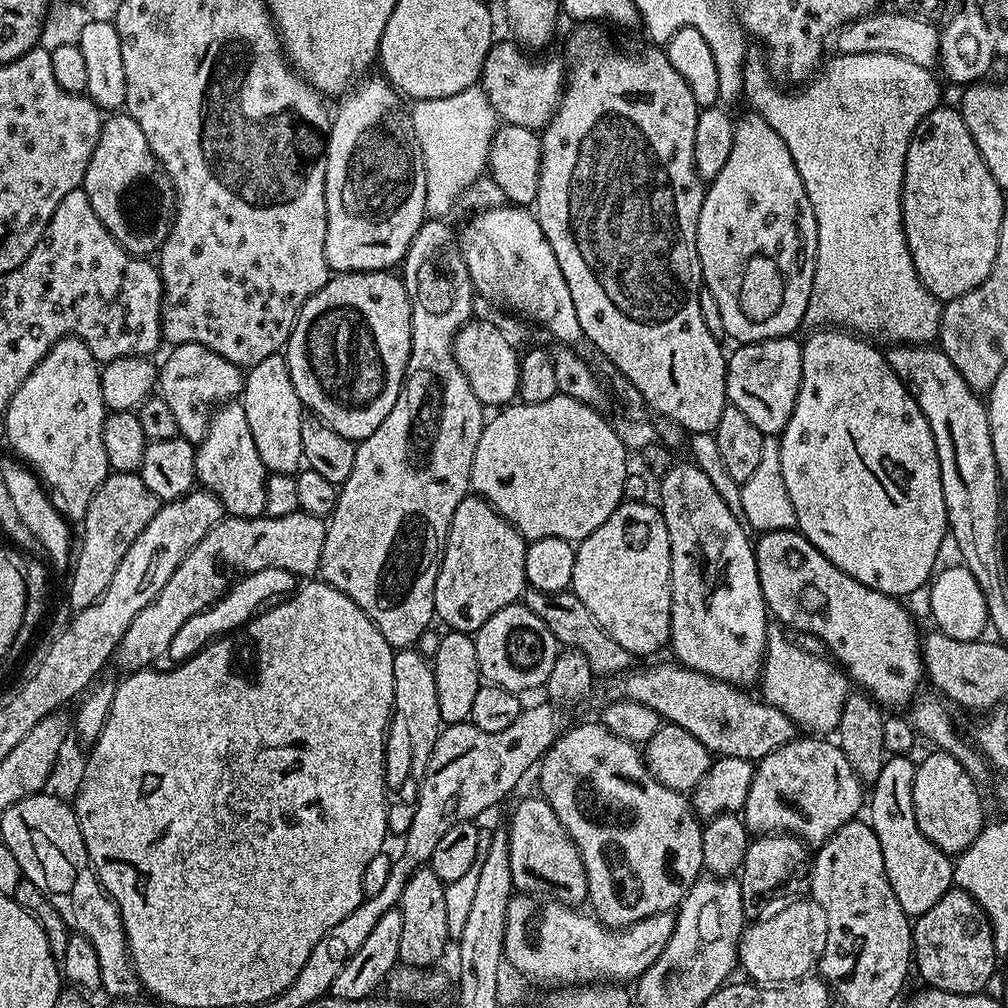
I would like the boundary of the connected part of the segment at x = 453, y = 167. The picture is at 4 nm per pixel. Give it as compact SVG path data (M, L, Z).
M477 86L462 90L462 94L450 94L450 98L417 100L411 105L410 119L416 141L422 150L426 170L425 213L432 218L447 217L447 212L456 204L456 195L466 191L480 175L485 175L488 167L488 151L492 145L492 139L496 137L498 127L496 111L494 106L490 106L484 89Z

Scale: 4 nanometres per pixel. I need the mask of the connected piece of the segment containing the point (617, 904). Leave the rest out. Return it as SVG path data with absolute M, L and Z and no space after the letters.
M599 722L593 724L576 724L572 729L561 731L556 737L548 753L544 755L542 763L539 765L540 788L542 799L558 814L558 822L570 834L570 838L578 846L582 854L582 862L586 866L586 882L588 883L587 903L592 904L591 911L597 920L602 924L607 924L609 928L629 928L634 922L646 918L650 914L659 912L671 912L677 907L691 886L704 872L704 859L702 858L702 834L704 833L701 821L695 812L689 797L682 792L676 792L670 786L666 786L652 775L647 764L642 759L642 752L637 745L626 742L626 738L618 738L618 734L610 734L606 726Z

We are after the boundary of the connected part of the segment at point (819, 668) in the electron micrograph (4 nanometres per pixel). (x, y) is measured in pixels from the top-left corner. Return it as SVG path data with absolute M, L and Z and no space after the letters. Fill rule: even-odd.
M780 626L769 627L768 641L764 651L764 667L758 681L758 688L761 688L763 699L773 704L786 718L790 718L797 726L797 729L806 731L808 734L832 734L840 725L842 718L842 706L846 702L850 691L850 681L843 668L833 662L827 655L816 655L807 653L802 647L795 644L792 638L786 635L785 629Z

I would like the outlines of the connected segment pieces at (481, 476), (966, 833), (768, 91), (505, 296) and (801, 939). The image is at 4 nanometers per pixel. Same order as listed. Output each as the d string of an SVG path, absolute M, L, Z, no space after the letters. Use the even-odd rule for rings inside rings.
M559 394L554 398L549 398L547 402L534 402L533 404L513 402L501 407L493 415L497 416L493 420L491 417L485 423L482 438L478 438L478 450L474 450L474 462L470 466L471 491L481 500L486 501L499 516L509 520L520 531L525 541L531 542L542 538L562 538L573 542L585 540L587 536L594 534L594 530L598 530L598 526L602 526L602 522L606 522L606 518L610 518L610 514L614 514L616 507L624 500L624 483L630 471L630 465L628 465L629 450L619 440L613 425L609 422L607 424L596 412L599 411L591 404L583 404L574 398Z
M932 750L924 761L916 764L914 774L914 818L918 822L918 830L922 830L922 834L926 834L930 842L934 842L934 846L946 853L965 852L974 842L974 838L978 838L978 834L986 827L984 804L980 801L980 792L976 788L979 788L977 780L966 771L962 762L958 762L958 758L939 750Z
M749 51L742 74L742 100L749 104L751 111L770 122L774 134L786 142L786 150L790 150L790 158L794 158L794 166L798 166L802 186L806 186L806 198L810 198L810 206L814 206L818 250L804 324L812 330L835 326L872 342L889 340L887 343L892 346L931 345L940 334L942 304L926 290L922 278L918 278L906 242L904 163L918 122L926 118L930 110L941 107L941 81L936 81L929 69L894 53L834 56L811 80L788 93L784 93L785 89L774 79L763 51Z
M503 207L478 213L458 232L460 253L469 268L479 299L529 316L557 340L557 345L583 345L586 337L582 326L578 326L578 313L574 310L574 298L570 298L570 286L566 286L566 278L562 278L558 258L554 258L554 250L550 250L550 242L546 242L542 226L527 207Z
M792 900L773 916L768 916L757 924L747 925L740 938L739 967L748 971L747 979L752 982L797 980L799 976L813 971L825 930L825 915L822 915L815 900Z

